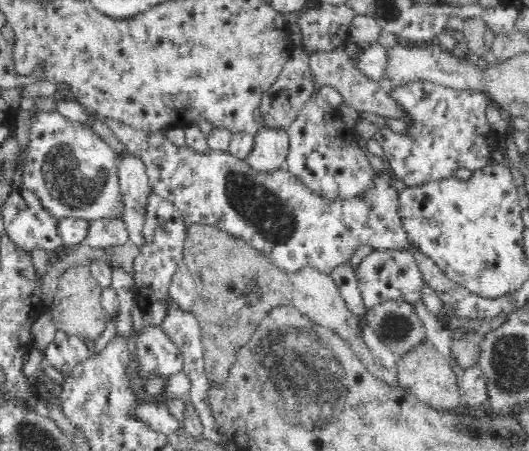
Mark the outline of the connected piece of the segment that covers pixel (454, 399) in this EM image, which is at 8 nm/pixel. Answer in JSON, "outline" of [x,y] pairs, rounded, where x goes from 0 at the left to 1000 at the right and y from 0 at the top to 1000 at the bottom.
{"outline":[[[803,752],[775,783],[760,789],[750,809],[750,845],[754,858],[794,889],[817,900],[817,907],[856,911],[873,898],[873,874],[866,836],[847,792],[824,776],[817,758]]]}

